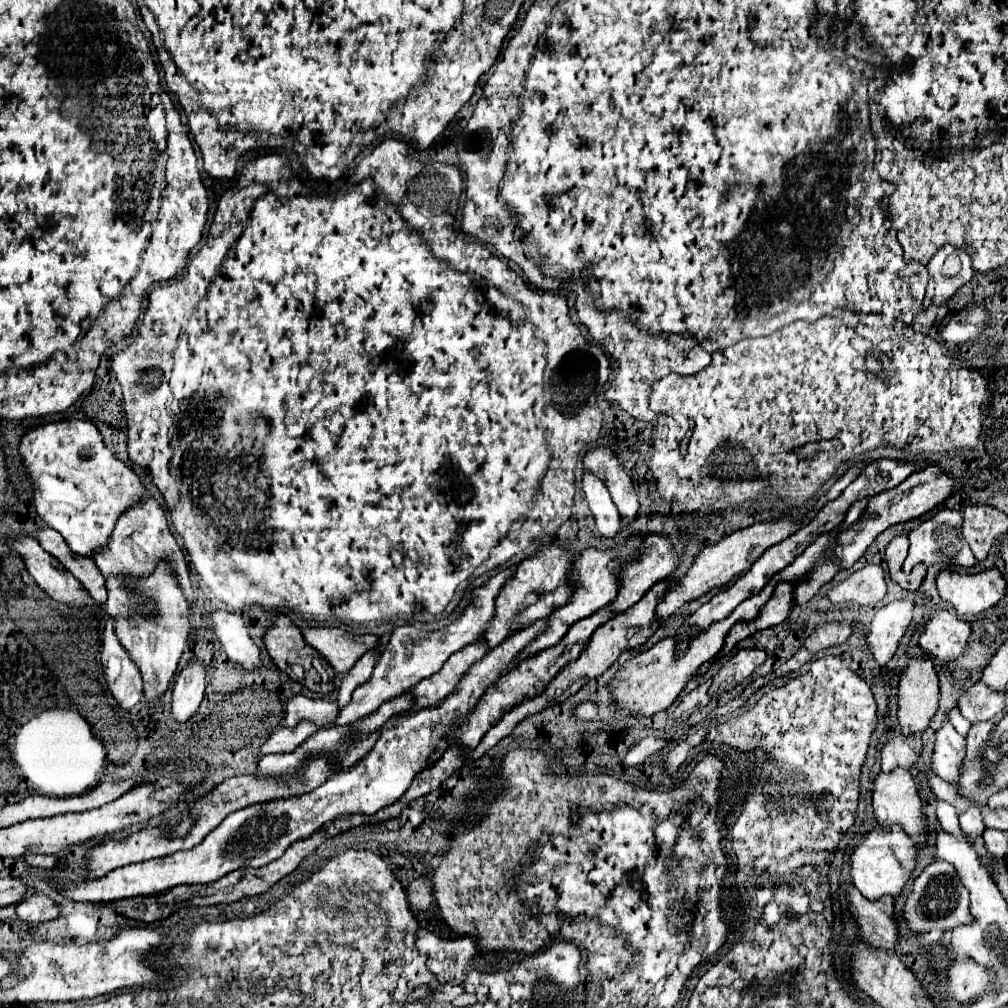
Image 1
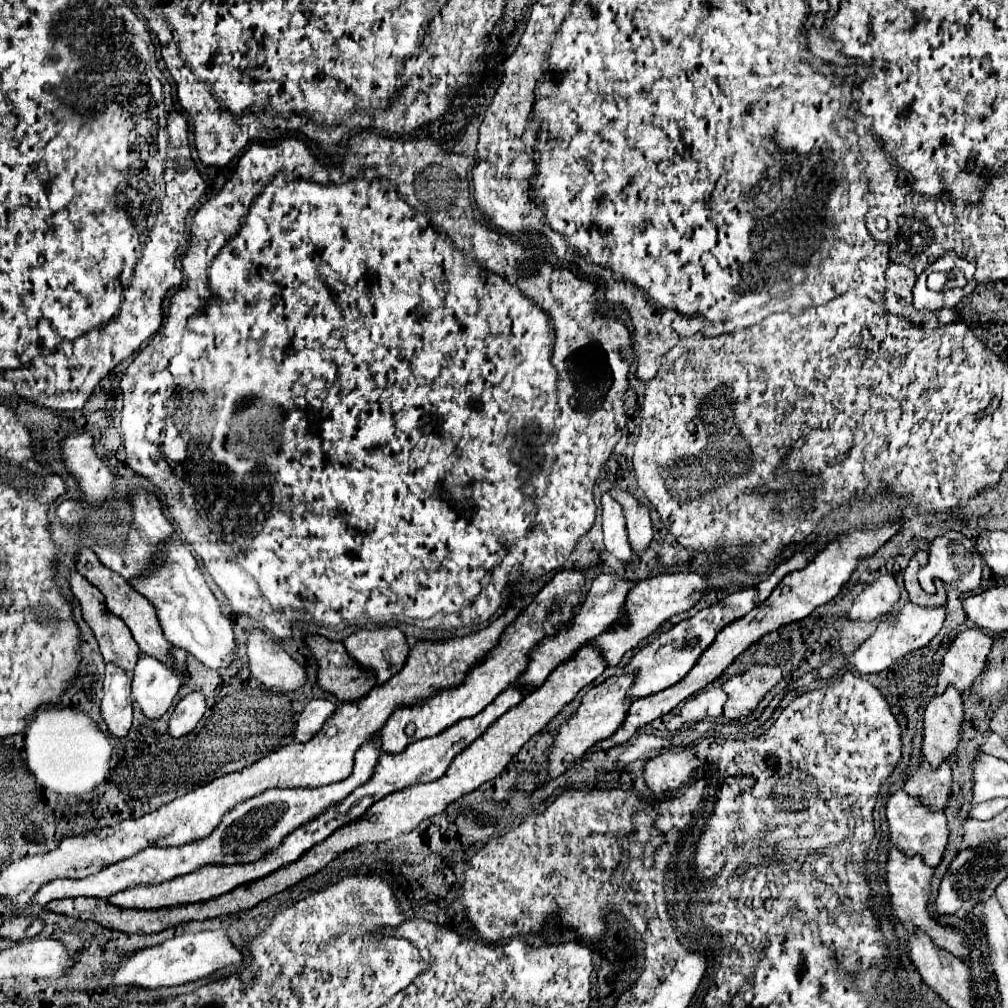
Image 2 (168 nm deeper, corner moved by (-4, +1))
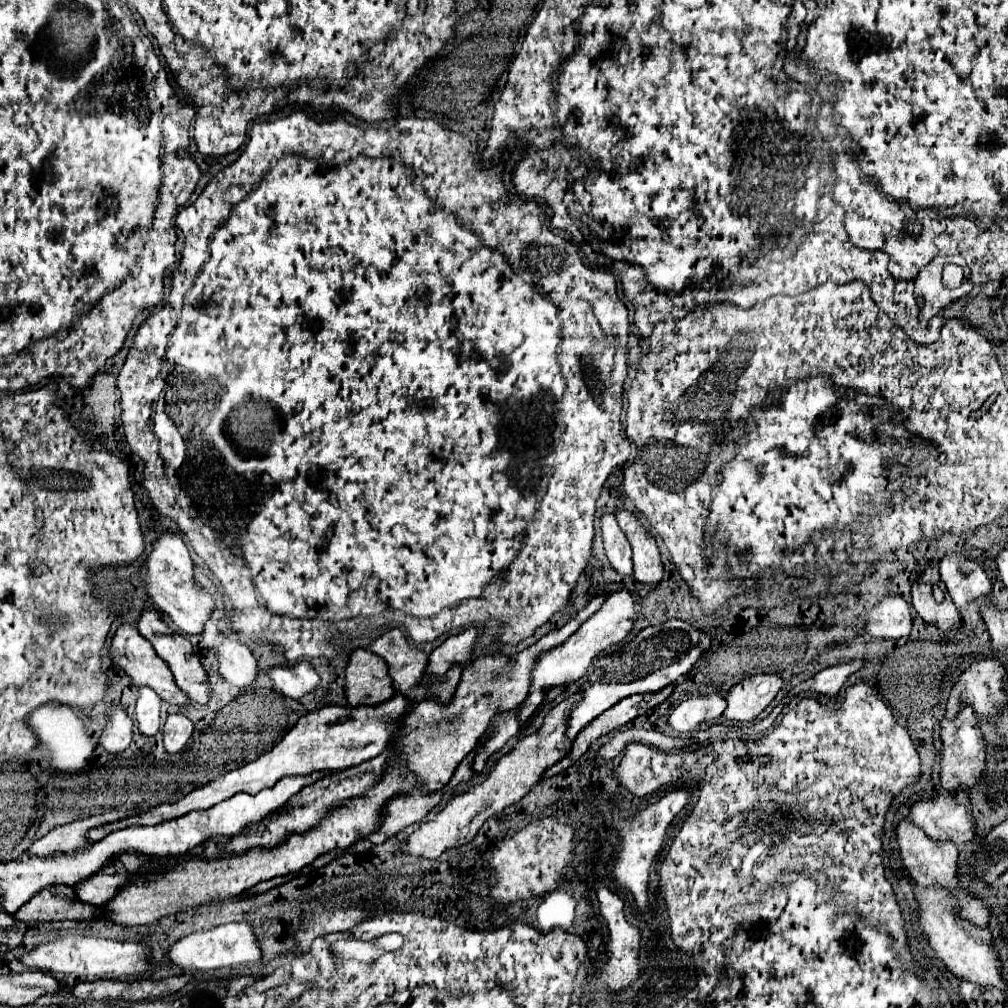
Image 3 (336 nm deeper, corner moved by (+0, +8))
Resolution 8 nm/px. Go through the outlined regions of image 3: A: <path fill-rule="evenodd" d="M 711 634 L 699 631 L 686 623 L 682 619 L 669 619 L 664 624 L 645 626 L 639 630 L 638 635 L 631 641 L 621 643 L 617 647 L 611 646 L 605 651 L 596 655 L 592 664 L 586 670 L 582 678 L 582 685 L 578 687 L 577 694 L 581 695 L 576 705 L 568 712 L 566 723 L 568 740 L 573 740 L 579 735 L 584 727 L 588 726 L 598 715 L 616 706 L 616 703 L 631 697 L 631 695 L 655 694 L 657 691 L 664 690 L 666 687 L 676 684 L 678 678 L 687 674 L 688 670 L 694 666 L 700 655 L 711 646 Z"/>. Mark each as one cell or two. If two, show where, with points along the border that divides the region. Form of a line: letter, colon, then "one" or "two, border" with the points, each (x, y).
A: one

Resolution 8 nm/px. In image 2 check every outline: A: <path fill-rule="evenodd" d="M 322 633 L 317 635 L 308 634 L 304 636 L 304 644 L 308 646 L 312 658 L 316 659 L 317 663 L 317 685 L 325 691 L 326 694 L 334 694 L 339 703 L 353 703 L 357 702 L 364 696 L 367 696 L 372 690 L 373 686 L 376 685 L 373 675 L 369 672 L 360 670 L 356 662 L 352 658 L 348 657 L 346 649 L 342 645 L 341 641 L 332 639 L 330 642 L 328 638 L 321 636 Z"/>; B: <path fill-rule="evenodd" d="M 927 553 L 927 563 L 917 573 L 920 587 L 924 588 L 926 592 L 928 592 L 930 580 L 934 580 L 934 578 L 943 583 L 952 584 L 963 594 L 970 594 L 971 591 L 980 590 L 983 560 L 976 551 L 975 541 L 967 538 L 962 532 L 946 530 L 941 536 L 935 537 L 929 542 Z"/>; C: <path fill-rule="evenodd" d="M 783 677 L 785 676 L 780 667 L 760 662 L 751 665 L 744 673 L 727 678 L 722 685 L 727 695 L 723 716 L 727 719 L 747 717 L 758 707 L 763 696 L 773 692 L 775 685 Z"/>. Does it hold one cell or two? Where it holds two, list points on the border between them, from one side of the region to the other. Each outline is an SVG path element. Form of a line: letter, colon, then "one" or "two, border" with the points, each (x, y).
A: one
B: one
C: one

